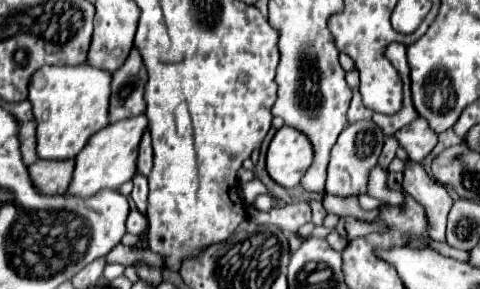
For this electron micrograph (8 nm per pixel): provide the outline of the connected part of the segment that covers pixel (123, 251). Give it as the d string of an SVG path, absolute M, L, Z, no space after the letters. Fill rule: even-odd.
M118 244L118 246L106 256L106 262L108 262L108 264L116 264L116 262L118 262L118 264L128 266L128 264L132 264L134 260L146 260L146 262L156 264L156 266L162 264L160 258L158 258L150 248L146 248L146 250L134 250L134 248L130 248L130 246Z

